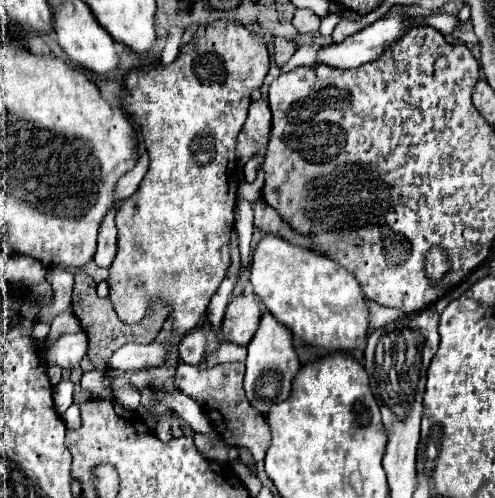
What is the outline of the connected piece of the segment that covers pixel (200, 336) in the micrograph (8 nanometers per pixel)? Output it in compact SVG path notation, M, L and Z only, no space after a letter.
M196 329L194 332L189 332L187 336L183 336L177 342L175 352L183 362L187 362L191 366L201 366L205 354L207 354L207 341L203 331Z

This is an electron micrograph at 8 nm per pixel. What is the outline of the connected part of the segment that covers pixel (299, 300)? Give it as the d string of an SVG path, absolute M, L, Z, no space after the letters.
M265 236L251 260L251 284L273 318L291 330L293 336L303 338L307 344L325 350L355 350L359 338L369 336L369 300L363 296L359 282L345 268L331 258L321 256L303 246L293 246L277 236Z

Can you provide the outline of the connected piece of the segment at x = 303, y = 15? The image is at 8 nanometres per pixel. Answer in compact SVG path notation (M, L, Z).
M299 8L293 16L293 26L297 28L299 34L309 34L309 32L317 32L319 30L319 16L313 14L311 10Z

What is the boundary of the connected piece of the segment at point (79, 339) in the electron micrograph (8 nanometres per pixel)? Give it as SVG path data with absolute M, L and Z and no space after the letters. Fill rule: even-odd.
M83 330L75 334L63 334L59 340L47 346L47 364L57 364L61 368L79 368L83 356L87 354L87 336Z

